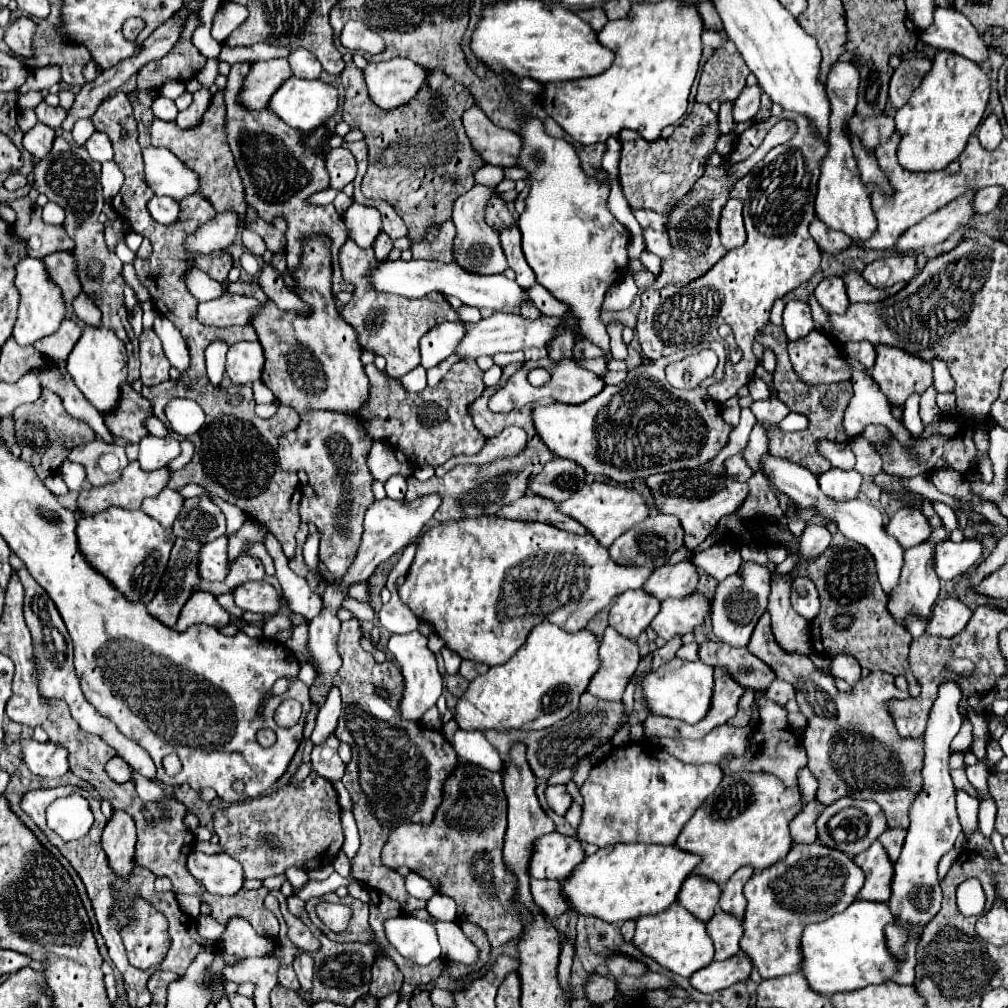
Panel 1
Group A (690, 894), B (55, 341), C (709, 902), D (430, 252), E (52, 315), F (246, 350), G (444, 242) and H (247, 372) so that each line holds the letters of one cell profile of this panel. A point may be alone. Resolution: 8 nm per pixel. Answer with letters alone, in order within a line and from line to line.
A C
B
D G
E
F H

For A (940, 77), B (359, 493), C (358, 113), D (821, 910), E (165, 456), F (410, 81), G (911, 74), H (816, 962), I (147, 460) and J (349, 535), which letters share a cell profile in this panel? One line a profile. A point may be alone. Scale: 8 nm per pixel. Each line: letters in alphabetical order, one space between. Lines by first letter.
A
B J
C
D
E I
F
G
H

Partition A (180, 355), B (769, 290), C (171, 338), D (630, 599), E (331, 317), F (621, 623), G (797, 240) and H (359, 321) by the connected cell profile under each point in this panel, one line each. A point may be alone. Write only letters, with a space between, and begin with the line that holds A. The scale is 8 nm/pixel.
A C
B G
D F
E
H

